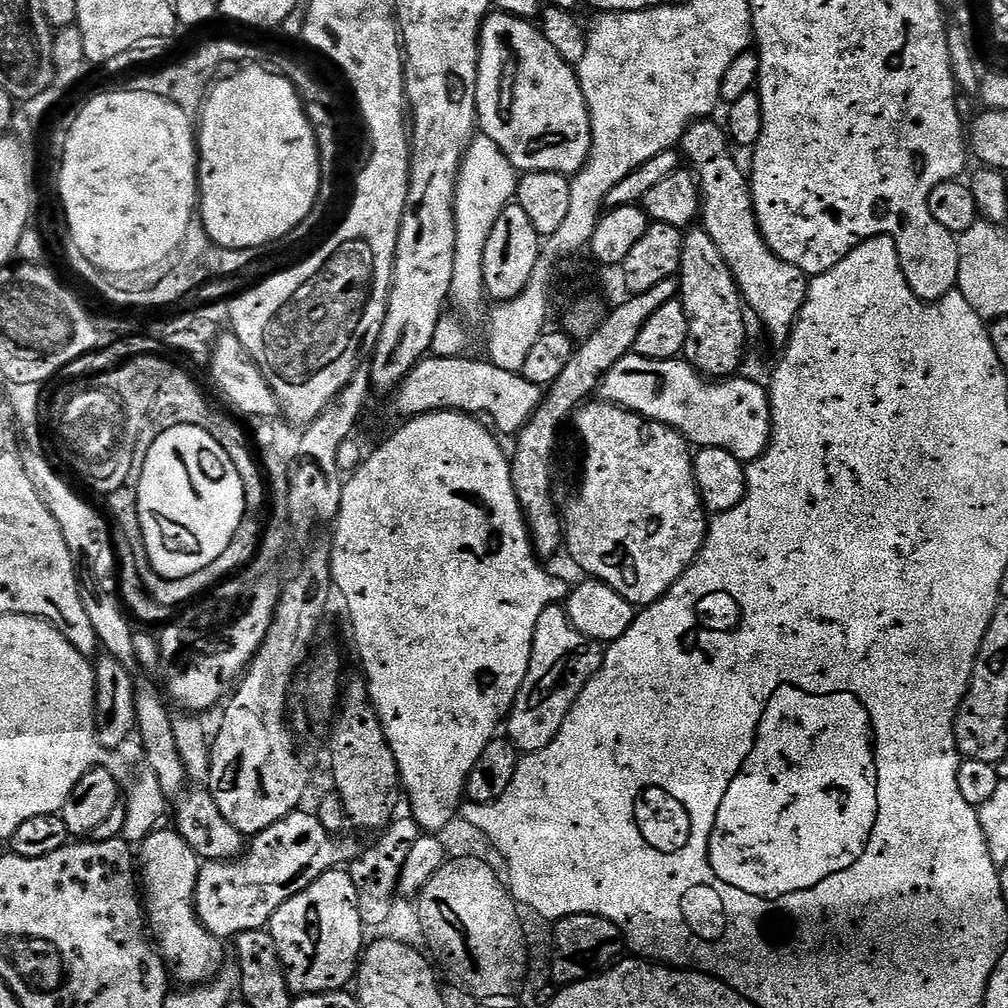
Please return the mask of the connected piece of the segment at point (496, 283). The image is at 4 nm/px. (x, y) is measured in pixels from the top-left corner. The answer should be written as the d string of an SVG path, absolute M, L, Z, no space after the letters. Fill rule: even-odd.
M518 203L505 206L502 214L498 214L498 222L494 222L494 230L490 230L490 238L486 242L484 255L484 290L493 301L503 302L518 298L522 290L530 282L534 270L540 261L542 238L538 230L534 230L534 222L530 222L526 210Z

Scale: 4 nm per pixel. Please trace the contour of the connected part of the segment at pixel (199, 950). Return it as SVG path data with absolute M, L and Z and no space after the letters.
M170 828L151 832L142 841L138 852L138 872L142 877L146 920L158 941L158 951L164 957L169 977L175 983L177 980L180 986L209 983L219 973L216 971L224 960L225 945L206 930L196 913L196 883L201 863L200 857L190 850L179 832Z

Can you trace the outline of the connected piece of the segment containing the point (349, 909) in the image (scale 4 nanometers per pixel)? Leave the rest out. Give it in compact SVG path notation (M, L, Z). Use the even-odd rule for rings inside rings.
M333 870L322 874L318 882L306 886L302 894L292 896L274 914L270 931L278 946L280 961L286 974L288 989L297 997L316 996L320 992L347 989L358 975L358 965L366 948L366 927L359 914L359 896L348 870Z

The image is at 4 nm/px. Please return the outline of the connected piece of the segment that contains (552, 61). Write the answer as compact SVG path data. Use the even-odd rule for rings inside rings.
M497 11L485 18L480 28L476 118L479 131L490 137L521 173L557 172L571 178L588 164L592 127L576 69L564 61L562 54L558 54L550 42L546 42L543 31L535 23Z

